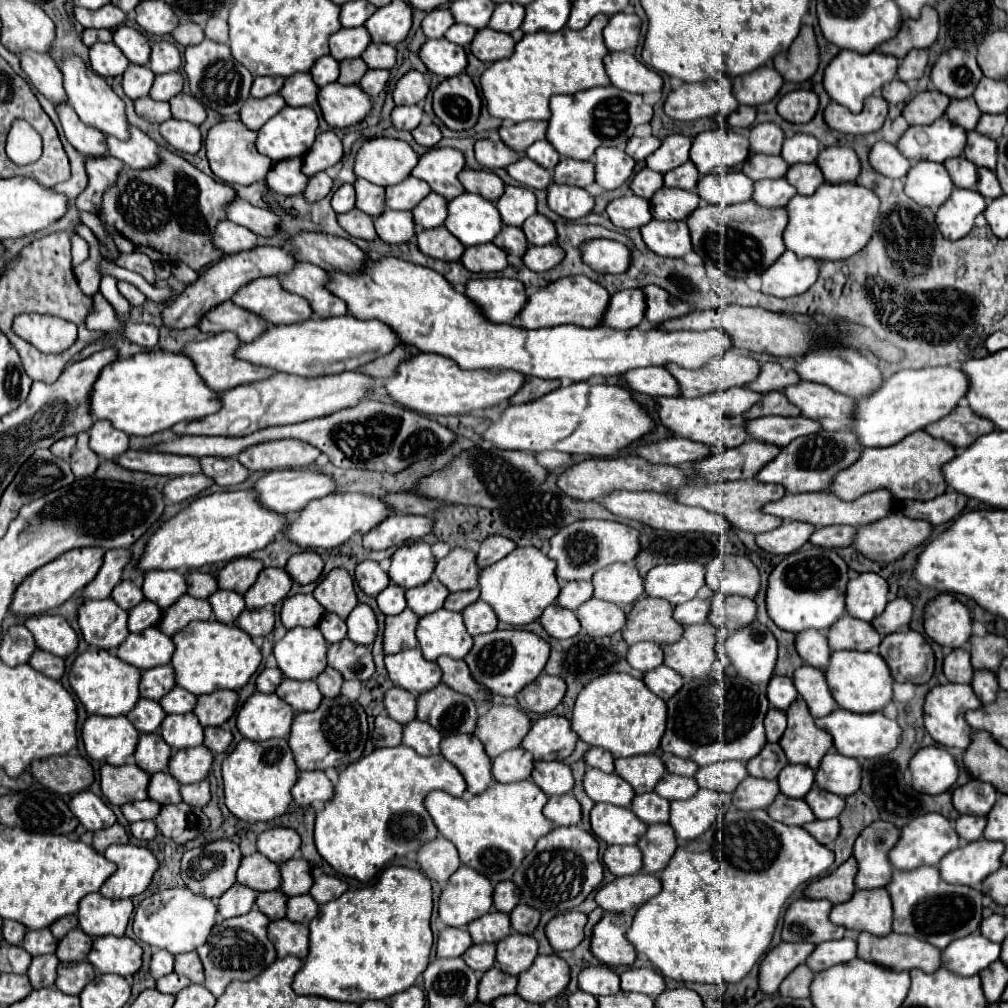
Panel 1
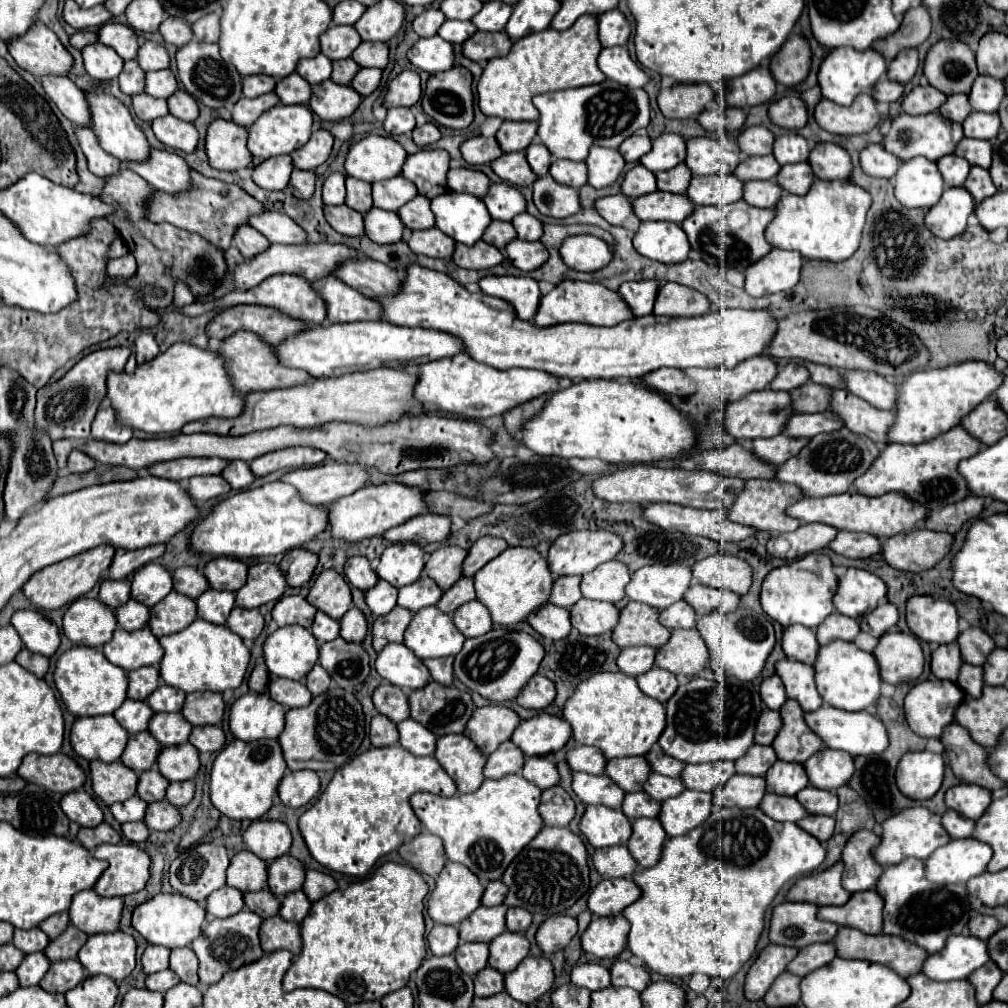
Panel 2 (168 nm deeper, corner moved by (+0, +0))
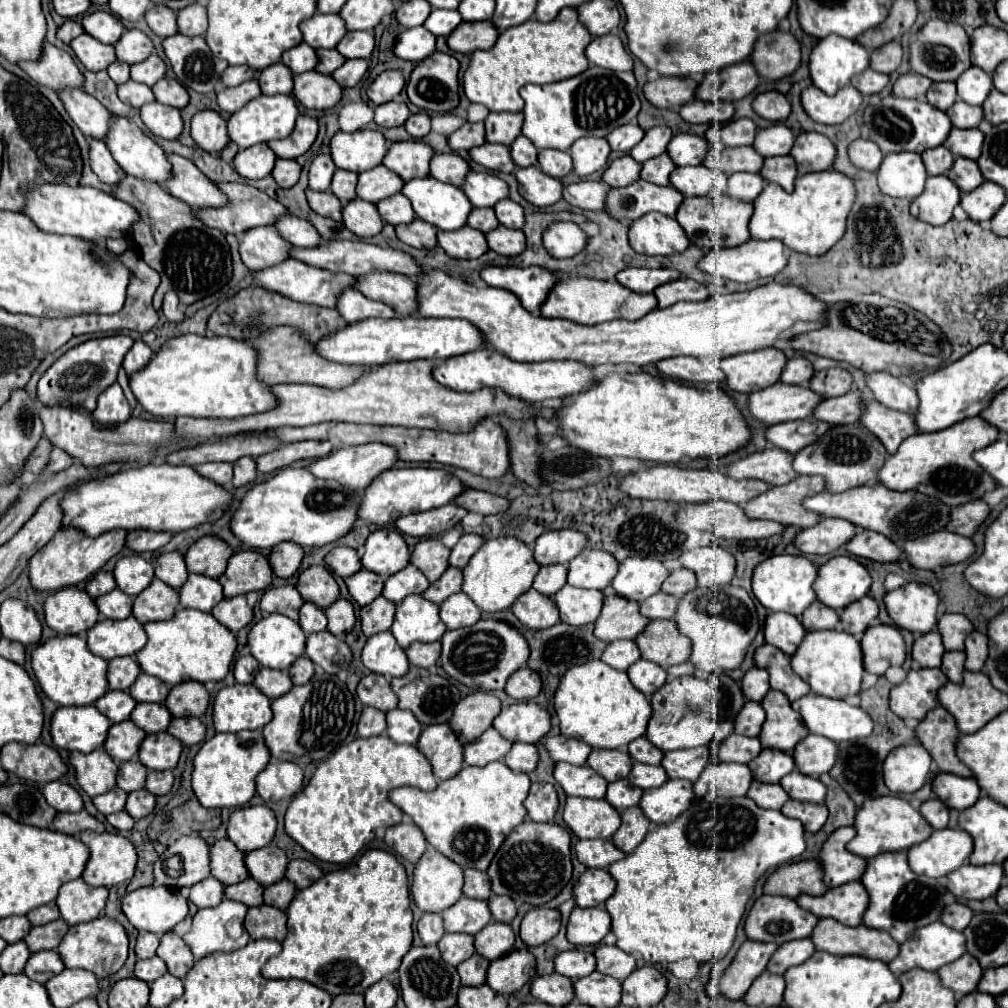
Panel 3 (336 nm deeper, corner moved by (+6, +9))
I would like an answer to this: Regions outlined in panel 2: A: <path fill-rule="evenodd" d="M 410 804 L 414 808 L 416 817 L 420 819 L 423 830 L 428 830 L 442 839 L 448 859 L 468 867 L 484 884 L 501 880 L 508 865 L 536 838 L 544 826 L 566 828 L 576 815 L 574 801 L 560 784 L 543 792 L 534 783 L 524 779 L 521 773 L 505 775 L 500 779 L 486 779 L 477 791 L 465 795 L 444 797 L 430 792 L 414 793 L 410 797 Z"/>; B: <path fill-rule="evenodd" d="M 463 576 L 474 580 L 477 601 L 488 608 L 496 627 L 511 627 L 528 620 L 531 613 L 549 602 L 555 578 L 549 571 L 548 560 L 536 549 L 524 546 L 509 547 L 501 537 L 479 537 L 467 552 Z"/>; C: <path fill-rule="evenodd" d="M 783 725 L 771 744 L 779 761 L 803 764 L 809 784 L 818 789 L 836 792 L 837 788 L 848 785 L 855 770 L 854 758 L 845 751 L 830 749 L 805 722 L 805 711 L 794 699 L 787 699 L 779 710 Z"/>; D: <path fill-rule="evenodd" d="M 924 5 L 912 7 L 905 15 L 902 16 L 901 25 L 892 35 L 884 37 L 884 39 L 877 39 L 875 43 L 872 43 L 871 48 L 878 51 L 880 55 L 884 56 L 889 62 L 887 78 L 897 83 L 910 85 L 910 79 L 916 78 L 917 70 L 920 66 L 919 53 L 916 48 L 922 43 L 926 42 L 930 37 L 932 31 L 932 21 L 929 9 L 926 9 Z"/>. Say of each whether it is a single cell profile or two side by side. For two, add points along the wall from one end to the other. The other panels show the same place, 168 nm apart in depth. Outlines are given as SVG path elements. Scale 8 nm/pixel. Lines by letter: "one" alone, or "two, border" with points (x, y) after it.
A: two, border (543, 792), (540, 796), (537, 811), (545, 825)
B: two, border (508, 545), (497, 556), (489, 560), (473, 577)
C: two, border (825, 746), (813, 754), (802, 763)
D: two, border (915, 48), (904, 48), (889, 62)

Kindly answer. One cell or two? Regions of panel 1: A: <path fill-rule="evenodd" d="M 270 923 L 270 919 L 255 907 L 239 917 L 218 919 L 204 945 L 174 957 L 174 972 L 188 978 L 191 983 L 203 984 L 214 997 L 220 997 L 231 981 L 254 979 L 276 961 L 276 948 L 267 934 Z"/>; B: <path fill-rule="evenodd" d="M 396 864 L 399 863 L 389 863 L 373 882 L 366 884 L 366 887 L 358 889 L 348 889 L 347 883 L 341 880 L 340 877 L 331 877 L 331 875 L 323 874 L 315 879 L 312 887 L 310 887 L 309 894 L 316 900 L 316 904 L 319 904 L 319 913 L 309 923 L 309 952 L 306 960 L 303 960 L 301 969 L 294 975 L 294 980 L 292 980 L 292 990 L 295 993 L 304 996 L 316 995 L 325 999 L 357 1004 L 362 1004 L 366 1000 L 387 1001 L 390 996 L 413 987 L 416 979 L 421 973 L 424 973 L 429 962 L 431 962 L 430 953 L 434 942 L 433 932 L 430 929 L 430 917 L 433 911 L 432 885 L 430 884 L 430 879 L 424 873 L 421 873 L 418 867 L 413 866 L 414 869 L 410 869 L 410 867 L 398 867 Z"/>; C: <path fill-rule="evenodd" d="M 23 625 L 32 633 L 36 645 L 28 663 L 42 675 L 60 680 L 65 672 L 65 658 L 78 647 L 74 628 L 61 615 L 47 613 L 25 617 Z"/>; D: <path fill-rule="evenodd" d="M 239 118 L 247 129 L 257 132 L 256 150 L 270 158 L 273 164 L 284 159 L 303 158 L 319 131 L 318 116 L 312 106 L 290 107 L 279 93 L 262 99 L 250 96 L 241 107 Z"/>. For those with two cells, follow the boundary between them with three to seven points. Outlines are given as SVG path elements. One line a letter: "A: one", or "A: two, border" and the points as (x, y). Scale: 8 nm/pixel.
A: two, border (195, 950), (203, 969), (203, 983)
B: two, border (347, 888), (339, 896), (319, 906)
C: two, border (36, 648), (50, 652), (64, 658)
D: two, border (285, 105), (270, 118), (256, 131)

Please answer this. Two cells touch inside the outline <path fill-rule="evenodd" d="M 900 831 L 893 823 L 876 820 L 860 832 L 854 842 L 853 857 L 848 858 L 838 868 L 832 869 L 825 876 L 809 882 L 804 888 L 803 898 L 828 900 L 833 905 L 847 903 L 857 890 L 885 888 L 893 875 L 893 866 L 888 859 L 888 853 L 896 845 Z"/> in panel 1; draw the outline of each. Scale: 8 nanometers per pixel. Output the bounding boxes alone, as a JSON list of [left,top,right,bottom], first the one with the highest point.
[[853,820,899,890],[803,858,858,905]]

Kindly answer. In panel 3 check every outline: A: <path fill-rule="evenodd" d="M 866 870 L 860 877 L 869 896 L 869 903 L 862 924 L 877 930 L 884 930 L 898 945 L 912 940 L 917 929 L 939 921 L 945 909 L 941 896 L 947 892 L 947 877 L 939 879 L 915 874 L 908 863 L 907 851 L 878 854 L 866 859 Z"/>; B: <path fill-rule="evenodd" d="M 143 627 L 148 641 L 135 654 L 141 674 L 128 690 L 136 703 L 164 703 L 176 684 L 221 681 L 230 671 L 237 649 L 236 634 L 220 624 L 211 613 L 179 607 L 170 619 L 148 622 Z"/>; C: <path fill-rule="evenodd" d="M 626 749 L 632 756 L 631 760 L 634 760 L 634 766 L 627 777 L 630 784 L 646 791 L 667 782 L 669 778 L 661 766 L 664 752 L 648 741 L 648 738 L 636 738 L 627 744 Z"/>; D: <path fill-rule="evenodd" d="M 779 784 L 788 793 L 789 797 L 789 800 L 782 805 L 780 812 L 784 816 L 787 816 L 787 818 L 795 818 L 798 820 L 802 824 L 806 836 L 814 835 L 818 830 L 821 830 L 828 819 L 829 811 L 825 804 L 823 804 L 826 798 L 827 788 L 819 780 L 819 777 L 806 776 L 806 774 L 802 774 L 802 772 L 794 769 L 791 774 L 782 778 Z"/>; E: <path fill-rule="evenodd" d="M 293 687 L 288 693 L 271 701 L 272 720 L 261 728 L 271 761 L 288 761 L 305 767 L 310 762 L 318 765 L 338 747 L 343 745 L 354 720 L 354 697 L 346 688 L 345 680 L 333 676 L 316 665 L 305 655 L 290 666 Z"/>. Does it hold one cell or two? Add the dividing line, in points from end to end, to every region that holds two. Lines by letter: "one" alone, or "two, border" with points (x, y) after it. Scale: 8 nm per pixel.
A: one
B: two, border (141, 673), (154, 675), (171, 686)
C: two, border (634, 762), (641, 761), (643, 763), (660, 765)
D: two, border (789, 799), (806, 801), (822, 803)
E: two, border (316, 669), (306, 683), (293, 685)

